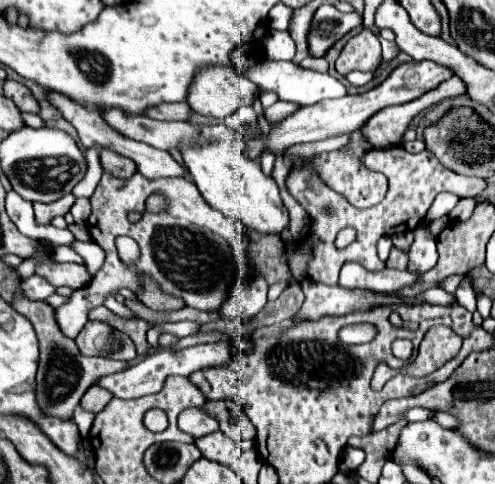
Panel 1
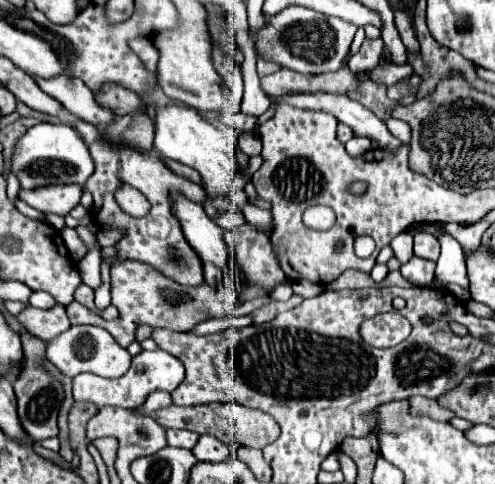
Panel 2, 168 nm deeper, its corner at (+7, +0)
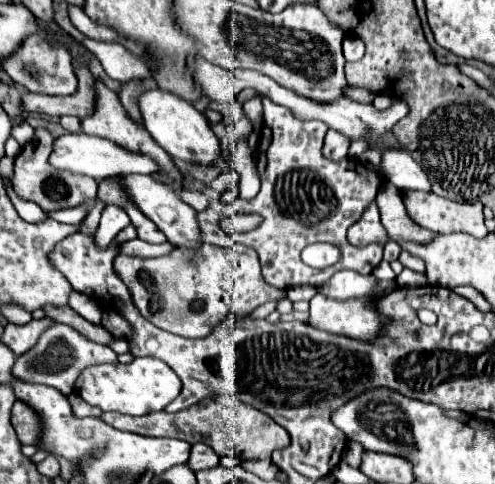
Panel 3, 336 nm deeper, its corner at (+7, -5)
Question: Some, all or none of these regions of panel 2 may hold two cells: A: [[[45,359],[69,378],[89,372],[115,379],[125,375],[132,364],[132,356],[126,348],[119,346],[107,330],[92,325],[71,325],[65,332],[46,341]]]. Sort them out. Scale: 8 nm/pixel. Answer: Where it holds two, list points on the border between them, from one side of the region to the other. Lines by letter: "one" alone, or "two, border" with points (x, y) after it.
A: one

